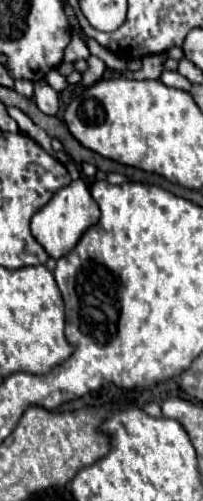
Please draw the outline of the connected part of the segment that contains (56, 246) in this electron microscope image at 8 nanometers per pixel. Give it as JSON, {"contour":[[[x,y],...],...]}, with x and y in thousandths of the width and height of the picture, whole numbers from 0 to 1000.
{"contour":[[[374,357],[345,369],[286,377],[266,393],[197,421],[167,425],[148,441],[148,457],[167,477],[227,497],[227,505],[266,517],[296,517],[296,509],[325,509],[335,501],[355,501],[355,493],[374,489],[374,477],[394,477],[394,461],[473,445],[473,437],[493,437],[493,417],[473,413],[473,401],[453,397],[424,365],[404,357]]]}

